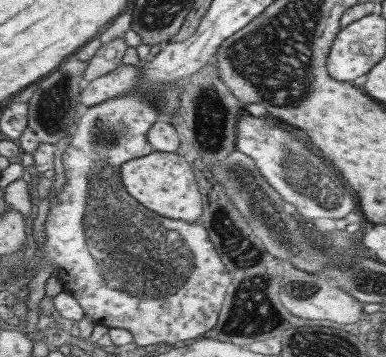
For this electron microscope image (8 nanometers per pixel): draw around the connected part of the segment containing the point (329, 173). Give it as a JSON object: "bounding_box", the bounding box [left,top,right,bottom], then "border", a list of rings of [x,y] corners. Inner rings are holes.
{"bounding_box":[237,115,360,219],"border":[[[244,115],[239,121],[237,149],[253,157],[264,176],[283,194],[289,202],[286,204],[288,214],[299,212],[306,218],[339,219],[358,212],[360,200],[354,188],[346,184],[346,178],[338,172],[338,168],[326,162],[322,152],[318,152],[312,140],[302,136],[302,132],[296,136],[292,130],[274,126],[270,118]]]}

